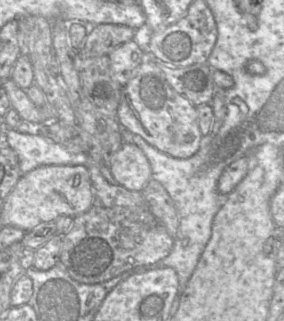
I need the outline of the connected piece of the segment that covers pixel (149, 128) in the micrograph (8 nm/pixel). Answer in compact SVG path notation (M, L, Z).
M143 61L134 71L134 76L123 86L117 120L122 128L139 135L160 152L174 158L186 159L191 157L198 151L202 140L198 125L197 108L168 84L158 66L148 61Z

